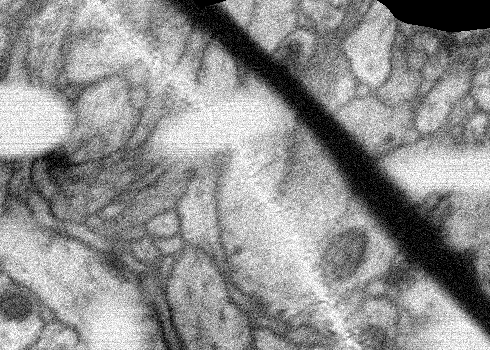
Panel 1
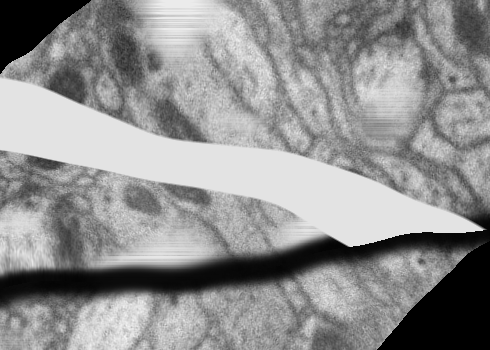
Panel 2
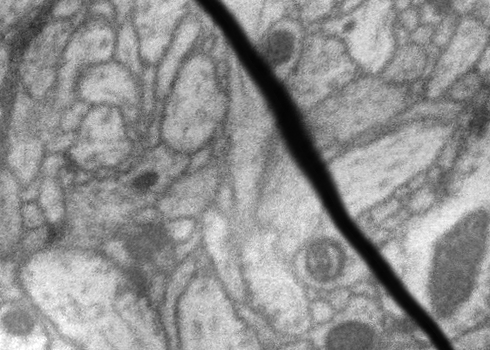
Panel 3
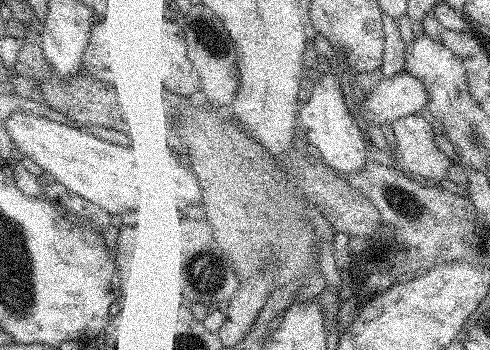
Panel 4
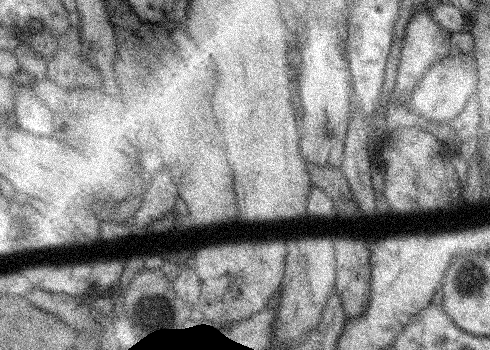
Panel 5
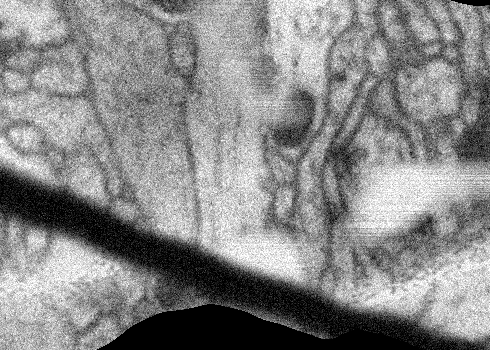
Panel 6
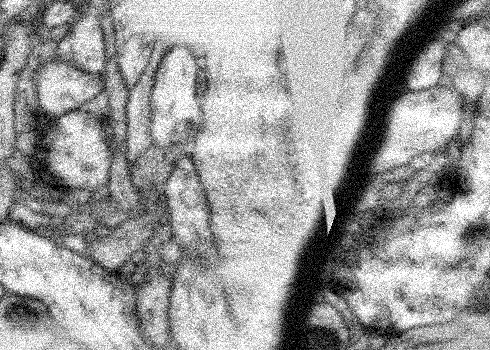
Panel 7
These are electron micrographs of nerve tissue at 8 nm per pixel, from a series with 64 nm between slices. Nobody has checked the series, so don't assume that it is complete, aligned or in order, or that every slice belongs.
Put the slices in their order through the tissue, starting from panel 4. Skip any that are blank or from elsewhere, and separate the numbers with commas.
4, 3, 1, 7, 5, 2, 6

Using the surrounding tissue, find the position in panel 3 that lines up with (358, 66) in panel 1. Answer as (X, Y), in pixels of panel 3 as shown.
(354, 47)

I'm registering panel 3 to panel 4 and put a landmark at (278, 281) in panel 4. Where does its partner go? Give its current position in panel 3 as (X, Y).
(245, 267)

